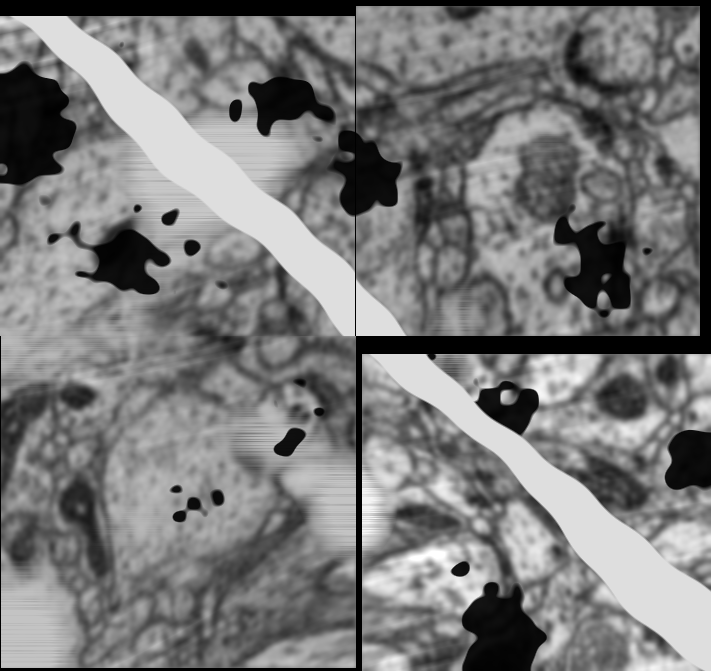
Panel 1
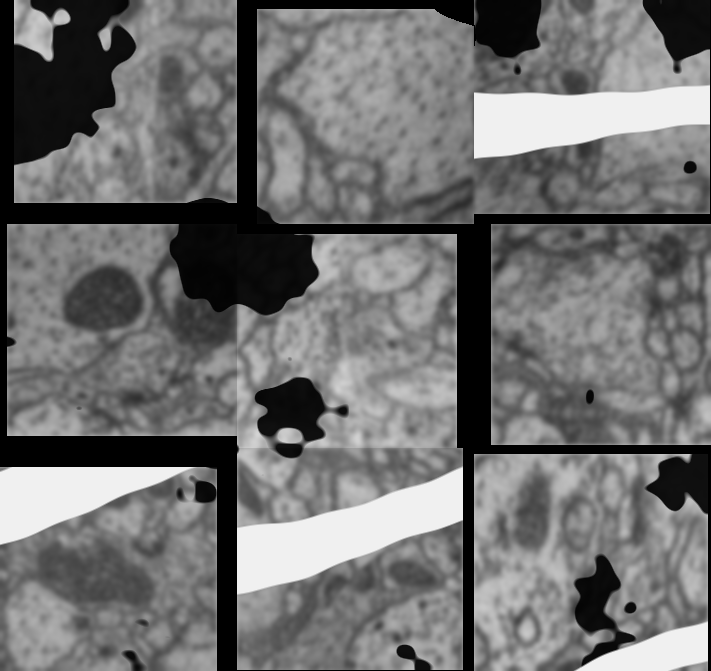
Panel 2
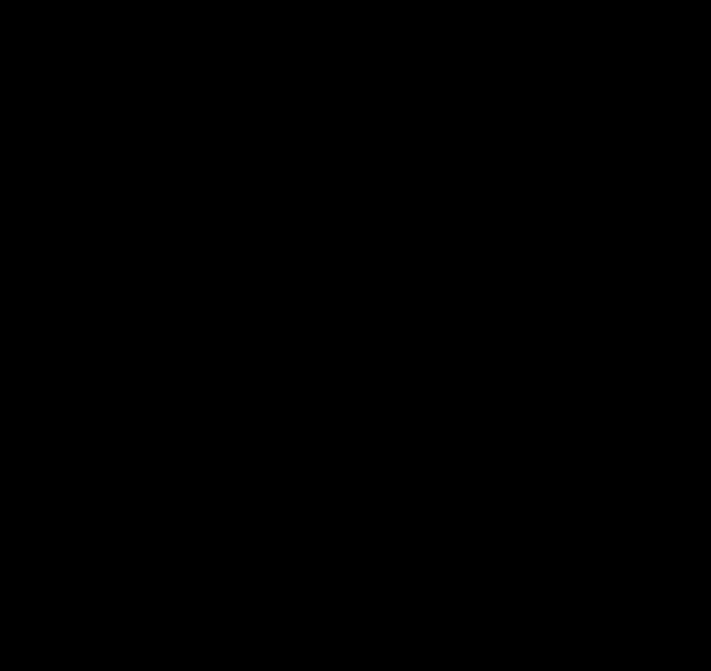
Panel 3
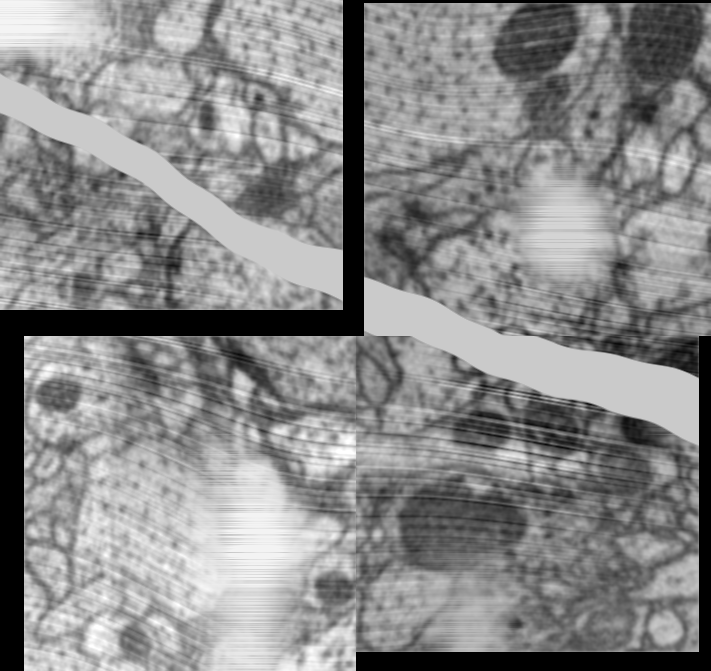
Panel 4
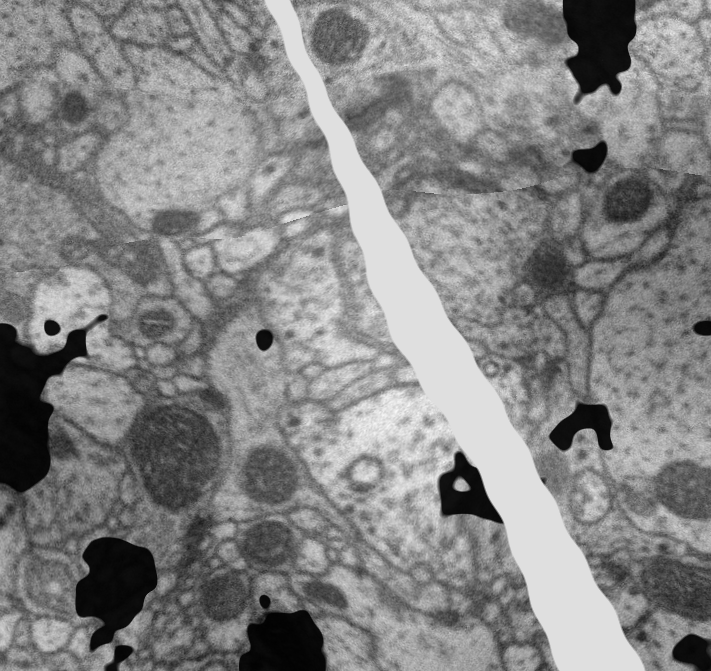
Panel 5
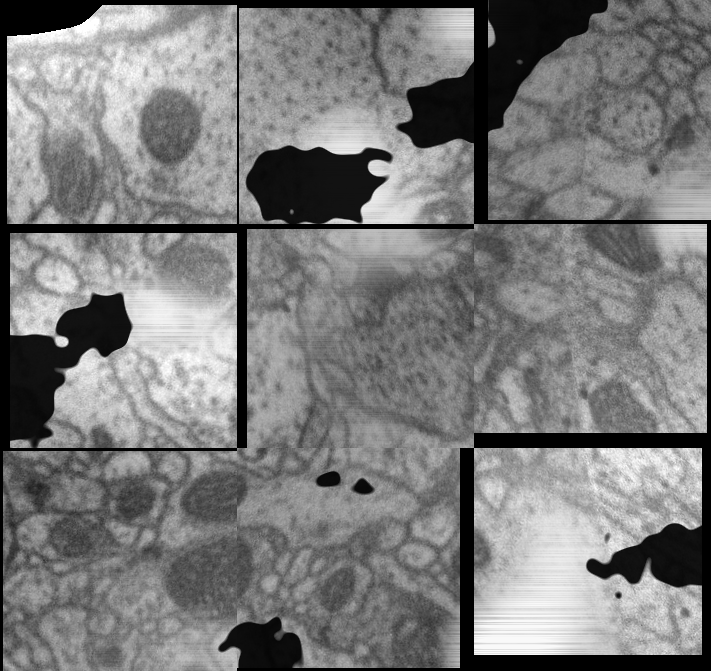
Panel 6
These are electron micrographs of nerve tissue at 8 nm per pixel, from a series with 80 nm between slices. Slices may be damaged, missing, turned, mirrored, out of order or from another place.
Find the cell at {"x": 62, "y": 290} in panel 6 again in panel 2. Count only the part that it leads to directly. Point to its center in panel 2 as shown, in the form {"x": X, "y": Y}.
{"x": 232, "y": 391}

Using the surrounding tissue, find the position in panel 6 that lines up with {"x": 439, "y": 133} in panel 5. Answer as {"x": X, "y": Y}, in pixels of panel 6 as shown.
{"x": 499, "y": 317}

